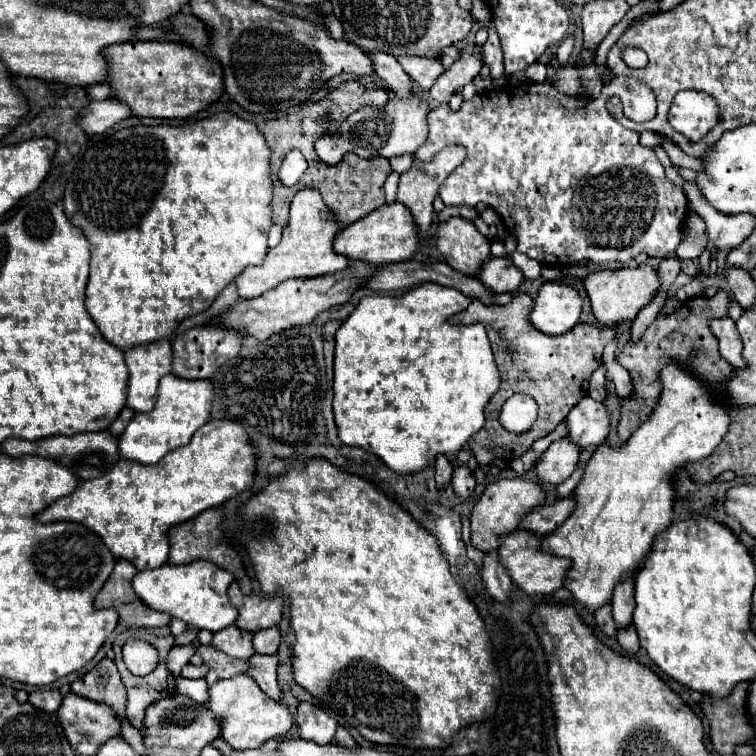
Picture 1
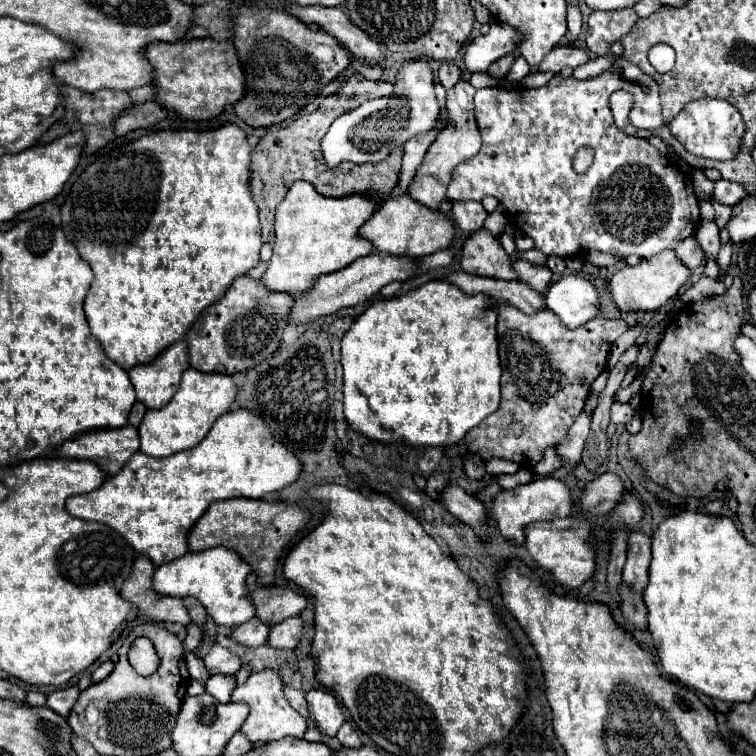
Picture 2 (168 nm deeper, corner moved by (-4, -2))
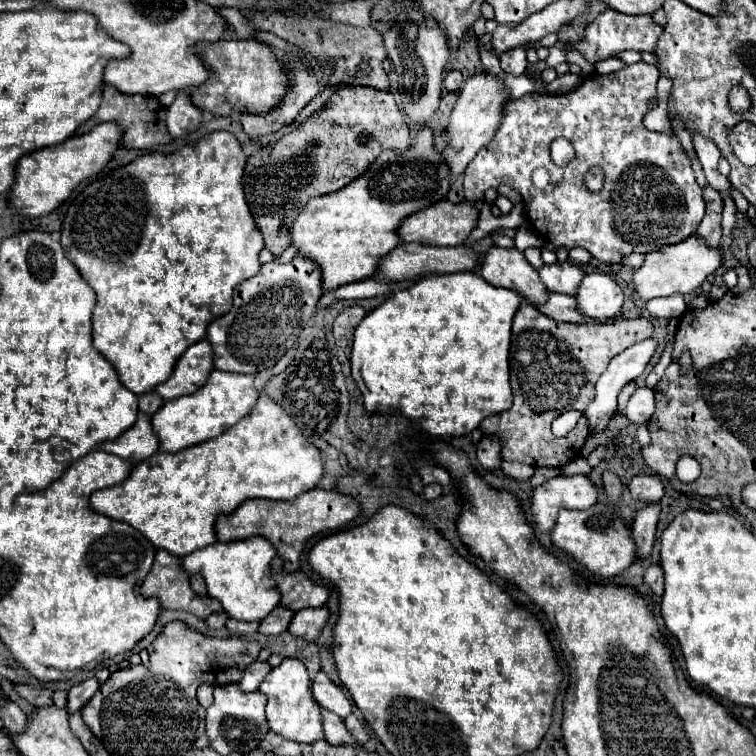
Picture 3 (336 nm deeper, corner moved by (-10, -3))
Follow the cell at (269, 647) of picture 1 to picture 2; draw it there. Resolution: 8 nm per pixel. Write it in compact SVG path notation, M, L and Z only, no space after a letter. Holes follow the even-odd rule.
M290 617L270 629L268 645L274 649L294 649L302 635L302 619Z

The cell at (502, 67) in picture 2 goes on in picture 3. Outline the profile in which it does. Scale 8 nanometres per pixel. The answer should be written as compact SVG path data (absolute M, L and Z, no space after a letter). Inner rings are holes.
M510 48L500 54L500 66L506 74L512 76L522 76L526 72L528 60L526 60L526 50L524 48Z

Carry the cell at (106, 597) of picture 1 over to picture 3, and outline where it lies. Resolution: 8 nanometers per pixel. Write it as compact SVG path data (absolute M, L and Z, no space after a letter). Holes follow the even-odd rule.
M158 550L156 558L154 558L154 566L152 566L150 574L146 576L140 592L142 592L142 596L146 596L146 598L158 598L160 604L162 604L162 608L166 608L166 610L186 610L186 612L196 614L196 616L200 616L200 618L206 618L206 616L222 610L222 606L220 606L218 600L214 600L214 598L210 598L210 596L198 596L198 594L190 588L188 576L186 576L186 572L182 570L182 560L180 560L178 556L166 552L166 550Z

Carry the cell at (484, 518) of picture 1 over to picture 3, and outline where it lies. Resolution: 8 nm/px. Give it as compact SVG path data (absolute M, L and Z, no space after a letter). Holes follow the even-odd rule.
M586 474L556 476L532 494L532 512L536 530L552 530L558 512L564 510L586 510L598 500L598 490Z

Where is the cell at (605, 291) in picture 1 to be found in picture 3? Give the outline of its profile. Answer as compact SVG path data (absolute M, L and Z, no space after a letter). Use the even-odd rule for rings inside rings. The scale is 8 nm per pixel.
M698 234L682 240L680 244L662 246L650 254L646 254L644 264L634 272L636 292L642 300L652 300L656 296L672 296L672 294L692 294L700 288L700 284L714 274L724 262L724 250L712 248Z

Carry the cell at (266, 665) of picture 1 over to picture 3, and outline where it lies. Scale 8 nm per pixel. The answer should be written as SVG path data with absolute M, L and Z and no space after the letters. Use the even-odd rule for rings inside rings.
M322 710L322 718L324 718L324 734L326 734L326 742L334 744L334 746L342 746L342 744L348 744L348 746L362 746L354 740L354 736L346 730L344 726L344 720L328 710Z

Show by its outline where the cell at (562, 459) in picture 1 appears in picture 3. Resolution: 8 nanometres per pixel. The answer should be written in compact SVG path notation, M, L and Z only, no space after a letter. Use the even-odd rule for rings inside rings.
M646 338L612 358L608 370L596 382L596 398L586 408L586 416L590 420L592 432L602 432L608 426L618 406L616 396L620 388L644 372L656 348L658 342L654 338Z

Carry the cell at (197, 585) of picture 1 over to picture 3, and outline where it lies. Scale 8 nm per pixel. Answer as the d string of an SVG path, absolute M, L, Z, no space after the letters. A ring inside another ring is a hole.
M252 536L238 542L216 542L202 550L184 556L182 566L188 574L202 574L208 586L208 594L220 600L230 618L260 622L274 606L280 604L280 590L272 580L272 558L276 548L264 536Z

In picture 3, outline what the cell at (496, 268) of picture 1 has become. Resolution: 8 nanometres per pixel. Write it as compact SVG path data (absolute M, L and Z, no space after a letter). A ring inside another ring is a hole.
M572 262L542 266L538 272L550 292L562 292L572 296L576 294L582 278L586 276L586 272L578 264L572 264Z

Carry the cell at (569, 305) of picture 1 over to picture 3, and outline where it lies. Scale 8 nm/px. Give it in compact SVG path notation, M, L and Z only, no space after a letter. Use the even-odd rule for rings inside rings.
M588 274L578 292L578 310L590 318L612 318L624 304L622 286L608 274Z

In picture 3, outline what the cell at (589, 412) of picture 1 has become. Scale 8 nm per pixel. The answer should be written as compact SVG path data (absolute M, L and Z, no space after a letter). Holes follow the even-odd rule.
M636 388L632 398L624 408L624 416L634 424L646 424L654 414L654 390L650 388Z

